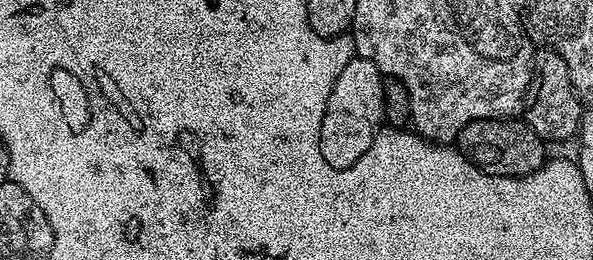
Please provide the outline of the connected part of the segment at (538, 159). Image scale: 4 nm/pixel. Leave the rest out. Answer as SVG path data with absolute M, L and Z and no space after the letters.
M517 117L468 121L458 130L455 147L489 175L530 175L547 162L546 140L540 139L528 123Z

